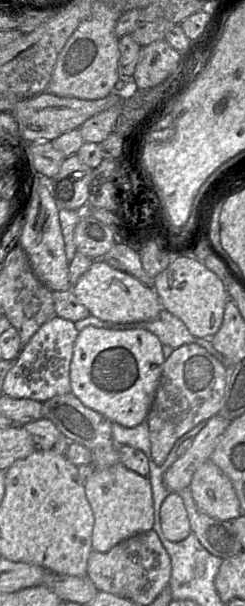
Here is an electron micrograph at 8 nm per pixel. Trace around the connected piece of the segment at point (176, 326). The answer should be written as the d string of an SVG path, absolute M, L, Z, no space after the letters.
M163 309L158 317L151 321L114 323L102 321L89 315L85 319L74 322L74 325L79 332L86 326L116 330L146 329L156 335L162 344L166 344L173 349L177 349L184 344L196 343L223 362L223 356L214 348L211 342L213 336L203 338L193 336L186 325L166 309Z

